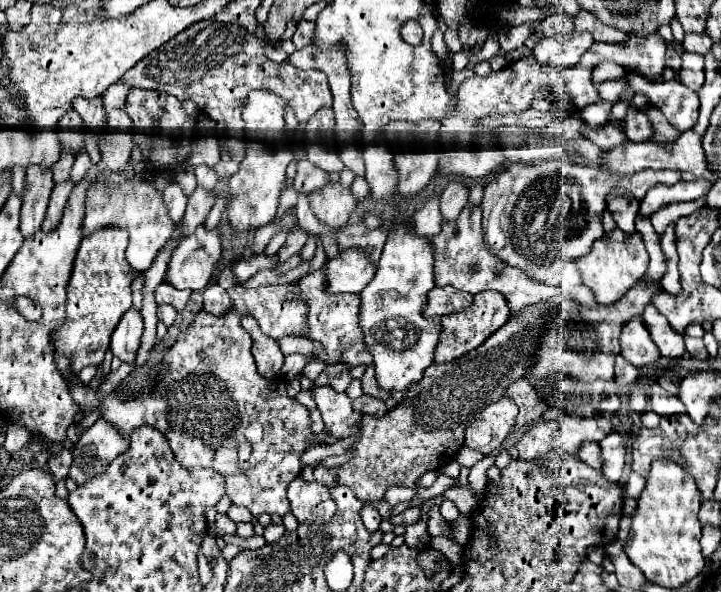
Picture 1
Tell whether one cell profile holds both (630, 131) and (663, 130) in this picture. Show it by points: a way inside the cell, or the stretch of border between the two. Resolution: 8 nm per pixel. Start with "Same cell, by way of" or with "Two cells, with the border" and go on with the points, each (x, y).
Two cells, with the border (645, 108), (645, 112), (649, 114), (650, 121), (653, 122), (654, 136), (652, 141)

